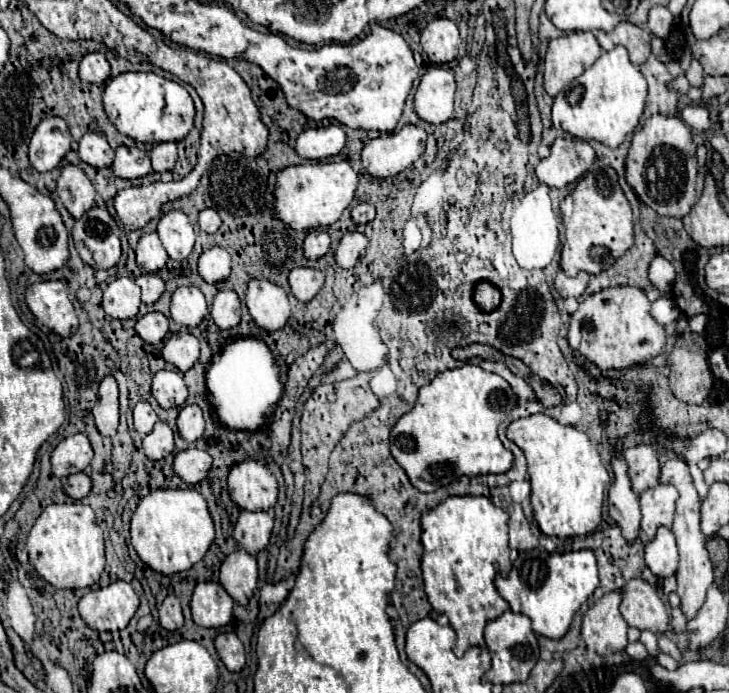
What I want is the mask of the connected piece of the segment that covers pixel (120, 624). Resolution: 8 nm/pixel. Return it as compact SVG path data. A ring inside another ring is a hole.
M117 580L105 588L87 592L79 600L79 614L89 628L123 630L139 608L139 596L129 582Z

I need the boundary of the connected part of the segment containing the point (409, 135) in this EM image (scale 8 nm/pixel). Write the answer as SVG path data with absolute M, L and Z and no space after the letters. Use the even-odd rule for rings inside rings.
M407 124L401 130L373 138L361 152L361 162L371 176L389 178L409 168L425 152L427 132Z

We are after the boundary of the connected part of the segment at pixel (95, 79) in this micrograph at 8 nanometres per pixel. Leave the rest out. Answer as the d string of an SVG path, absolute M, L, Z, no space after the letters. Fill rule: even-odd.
M99 52L85 54L83 60L81 60L81 64L79 64L79 78L83 82L91 82L91 84L107 82L109 80L109 72L111 72L109 62Z

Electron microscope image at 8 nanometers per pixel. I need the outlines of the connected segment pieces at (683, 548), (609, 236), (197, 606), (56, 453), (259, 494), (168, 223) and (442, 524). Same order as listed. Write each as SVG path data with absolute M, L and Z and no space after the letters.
M669 460L663 468L661 468L661 476L659 480L665 480L667 484L673 484L679 492L677 498L677 512L675 512L675 520L673 520L673 534L677 538L677 546L679 546L679 568L677 568L677 594L681 596L681 610L687 616L687 620L695 618L695 614L699 612L703 600L705 600L705 592L707 588L713 584L713 564L709 558L709 552L705 548L705 536L701 532L701 522L699 522L699 508L701 508L701 500L699 494L691 482L689 476L689 466L683 460Z
M593 168L575 186L575 190L561 202L561 218L565 226L565 244L561 250L561 268L567 276L579 270L599 274L617 256L623 256L633 244L631 206L617 182L613 168Z
M205 580L195 586L191 598L191 614L195 624L203 628L221 628L231 622L233 604L233 598L219 582Z
M73 434L57 444L51 454L51 468L57 478L83 472L93 460L93 448L85 434Z
M257 460L235 464L227 478L231 498L241 510L269 510L277 502L275 474Z
M169 210L157 224L157 234L163 248L173 260L185 260L195 244L195 232L185 212Z
M449 496L421 516L421 574L425 594L433 610L445 614L457 632L457 656L463 656L471 646L483 644L485 624L509 608L493 584L497 568L503 576L512 568L507 522L507 512L497 508L487 496Z

